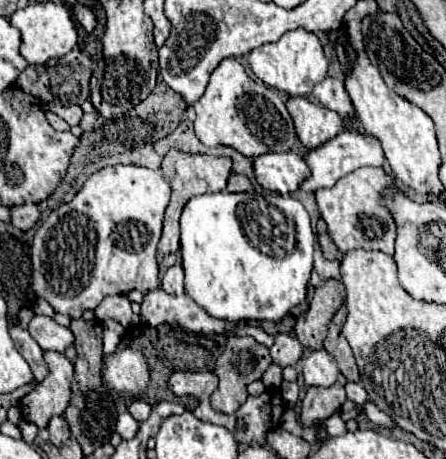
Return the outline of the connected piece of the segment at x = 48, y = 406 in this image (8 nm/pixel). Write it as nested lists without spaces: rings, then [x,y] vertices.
[[[45,352],[49,376],[19,402],[23,420],[45,428],[53,416],[61,416],[71,398],[73,364],[59,352]]]

